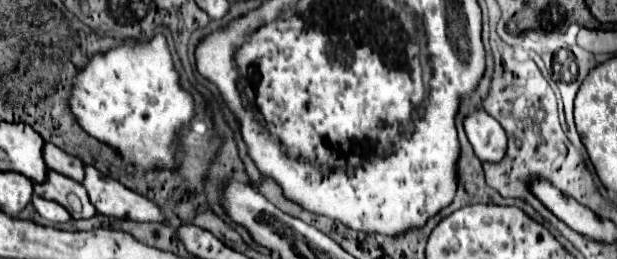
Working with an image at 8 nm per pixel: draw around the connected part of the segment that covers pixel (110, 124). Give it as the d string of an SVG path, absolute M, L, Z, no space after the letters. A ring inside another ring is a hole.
M156 34L148 44L120 44L104 56L92 58L74 80L74 90L70 98L72 114L78 124L96 140L108 142L118 154L134 166L142 166L146 170L174 170L178 164L174 162L176 150L176 130L186 124L194 114L194 100L188 92L184 92L178 84L178 74L172 66L170 52L166 48L166 38Z

